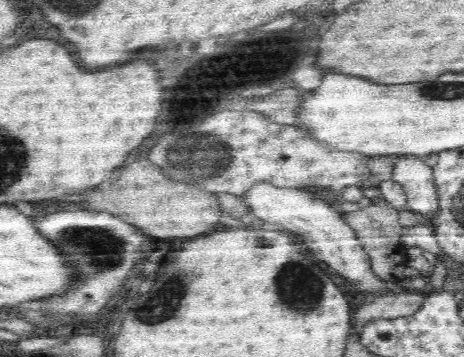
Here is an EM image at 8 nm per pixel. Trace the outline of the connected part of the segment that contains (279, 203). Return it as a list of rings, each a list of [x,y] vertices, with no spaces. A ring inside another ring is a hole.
[[[269,183],[254,185],[246,195],[246,203],[252,209],[250,217],[258,217],[261,222],[278,225],[276,231],[288,231],[303,235],[305,248],[314,253],[316,259],[324,261],[329,269],[342,275],[356,292],[378,293],[389,287],[387,282],[374,274],[370,256],[356,237],[354,229],[346,224],[340,211],[331,204],[324,203],[314,190],[284,189]]]

